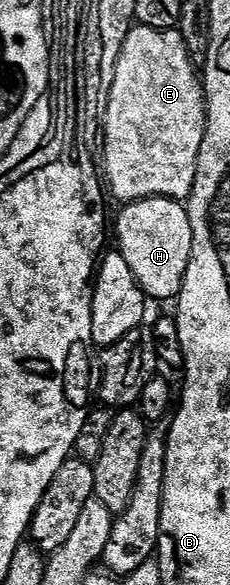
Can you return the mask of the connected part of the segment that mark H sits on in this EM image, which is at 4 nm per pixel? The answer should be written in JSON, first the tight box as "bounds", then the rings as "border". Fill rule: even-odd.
{"bounds":[116,197,192,299],"border":[[[152,197],[127,203],[116,220],[116,238],[118,252],[124,256],[128,266],[136,276],[138,286],[149,299],[177,299],[182,290],[182,282],[186,278],[187,266],[192,252],[192,224],[189,209],[177,199]]]}

